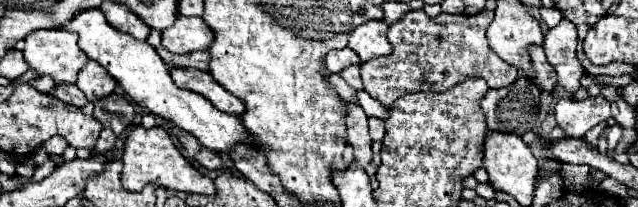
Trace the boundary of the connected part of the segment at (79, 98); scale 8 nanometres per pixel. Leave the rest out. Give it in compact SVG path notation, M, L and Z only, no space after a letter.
M56 84L48 94L66 102L66 104L74 104L78 108L82 108L88 102L86 96L76 88L76 84Z

